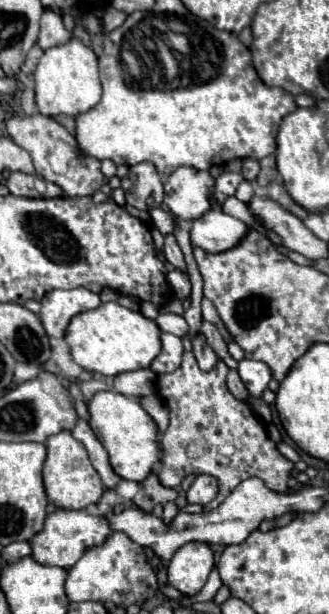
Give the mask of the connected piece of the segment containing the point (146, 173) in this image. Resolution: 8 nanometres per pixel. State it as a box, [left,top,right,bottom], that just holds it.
[121,163,163,211]

